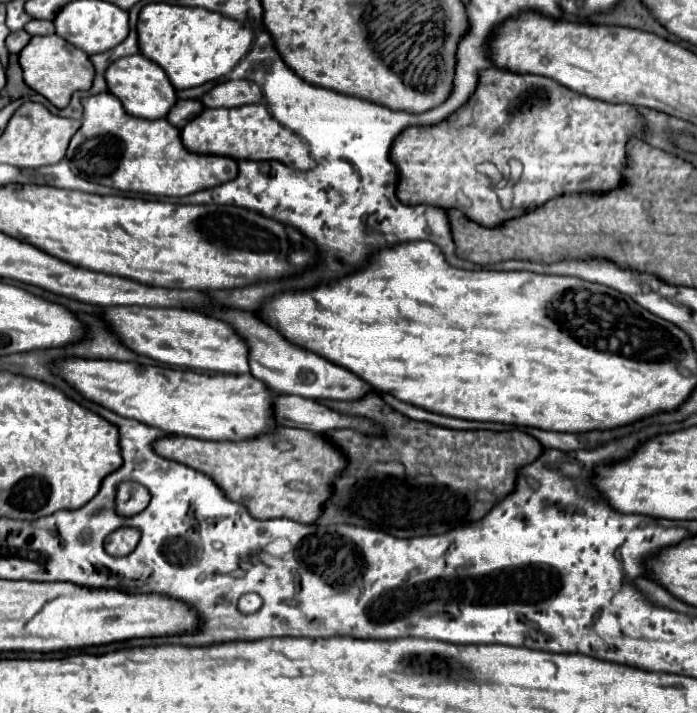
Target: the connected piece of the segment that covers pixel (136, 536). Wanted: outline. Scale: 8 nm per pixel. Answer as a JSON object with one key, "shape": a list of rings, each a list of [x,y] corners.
{"shape":[[[124,526],[106,538],[104,548],[110,556],[126,556],[138,546],[138,542],[140,542],[140,530]]]}

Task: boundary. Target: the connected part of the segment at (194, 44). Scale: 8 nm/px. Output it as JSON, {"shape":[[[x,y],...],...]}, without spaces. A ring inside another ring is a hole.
{"shape":[[[152,2],[138,18],[140,52],[164,68],[176,90],[196,88],[228,74],[250,52],[252,42],[252,26],[206,8]]]}

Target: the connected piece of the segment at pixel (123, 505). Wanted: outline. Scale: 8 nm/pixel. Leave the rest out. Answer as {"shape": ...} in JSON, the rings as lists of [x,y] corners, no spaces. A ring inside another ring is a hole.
{"shape":[[[124,482],[118,486],[116,494],[116,512],[132,516],[142,512],[150,502],[150,492],[138,482]]]}

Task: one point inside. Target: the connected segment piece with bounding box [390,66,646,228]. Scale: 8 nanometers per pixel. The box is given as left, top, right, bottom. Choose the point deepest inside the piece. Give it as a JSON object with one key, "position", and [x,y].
{"position":[568,143]}

